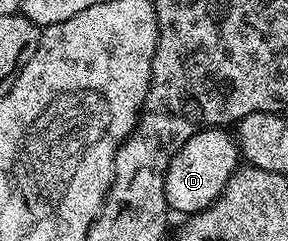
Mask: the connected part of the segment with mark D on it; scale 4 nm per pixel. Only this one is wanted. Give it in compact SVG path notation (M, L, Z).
M206 126L194 133L172 158L166 171L164 190L166 206L171 213L193 214L202 212L224 190L228 178L240 166L238 142L218 126Z

